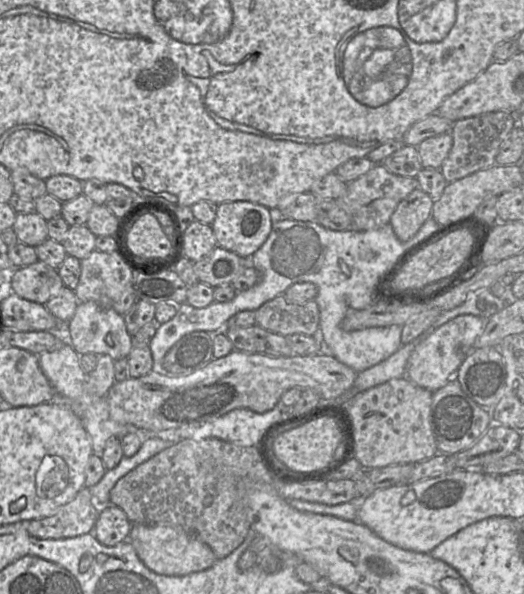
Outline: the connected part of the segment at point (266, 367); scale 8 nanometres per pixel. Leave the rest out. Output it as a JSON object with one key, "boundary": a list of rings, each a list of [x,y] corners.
{"boundary":[[[233,350],[190,374],[170,376],[155,368],[141,377],[115,382],[106,399],[114,421],[137,427],[145,437],[213,419],[238,408],[265,413],[291,388],[311,389],[323,400],[335,399],[351,388],[357,374],[327,351],[306,356],[271,356]]]}

